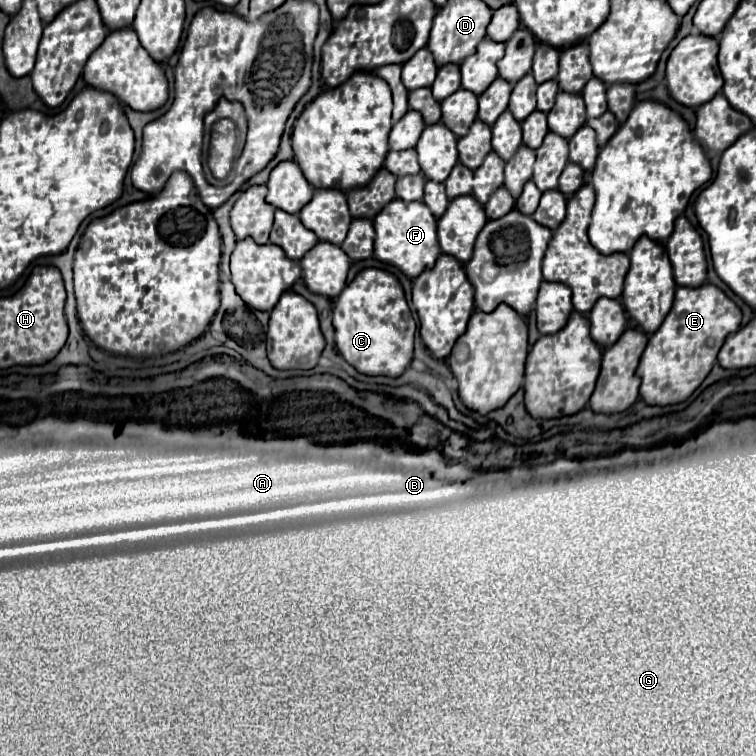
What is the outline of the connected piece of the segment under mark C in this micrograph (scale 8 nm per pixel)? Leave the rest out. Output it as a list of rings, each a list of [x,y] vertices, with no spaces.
[[[382,269],[360,271],[334,303],[338,353],[364,375],[400,377],[412,361],[416,323],[404,299],[400,281]]]

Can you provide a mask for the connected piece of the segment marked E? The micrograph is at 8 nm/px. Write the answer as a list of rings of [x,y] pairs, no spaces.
[[[712,283],[702,287],[678,287],[676,299],[660,329],[650,337],[648,347],[638,365],[642,379],[640,397],[648,405],[674,405],[686,401],[710,373],[716,355],[730,333],[736,333],[742,323],[742,311]]]

